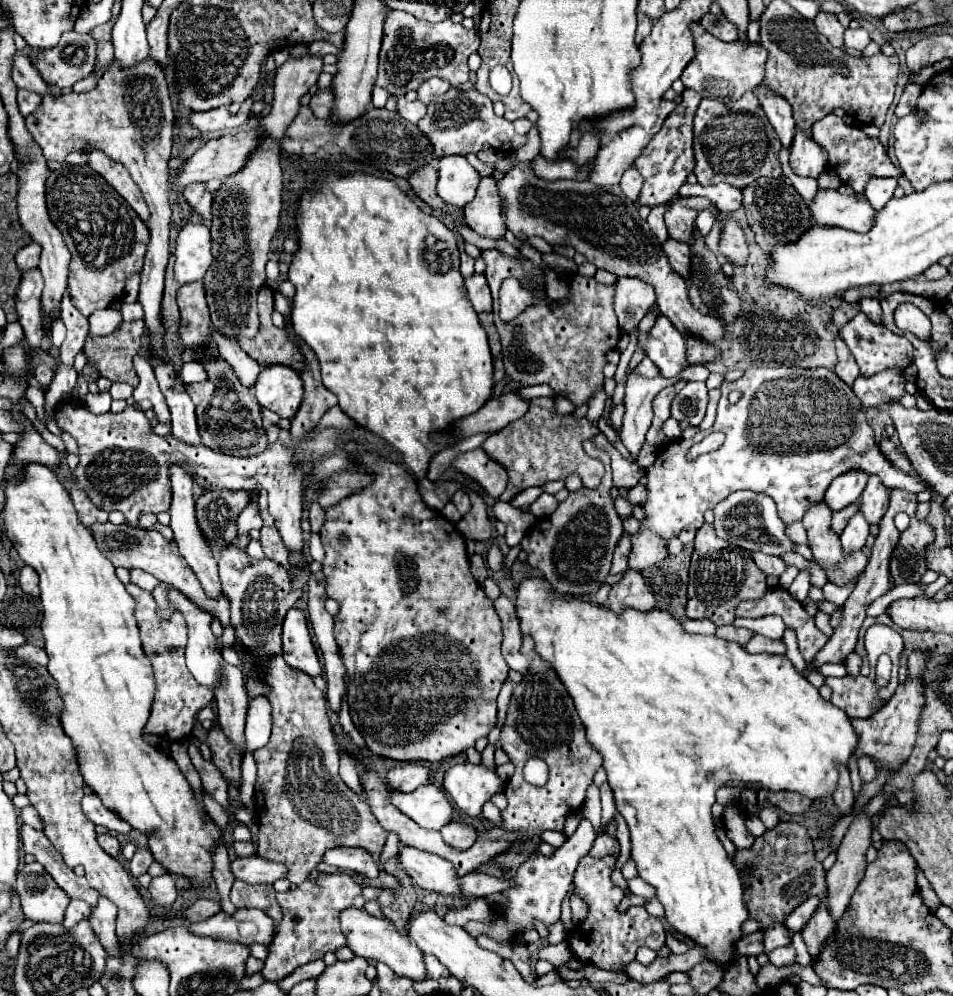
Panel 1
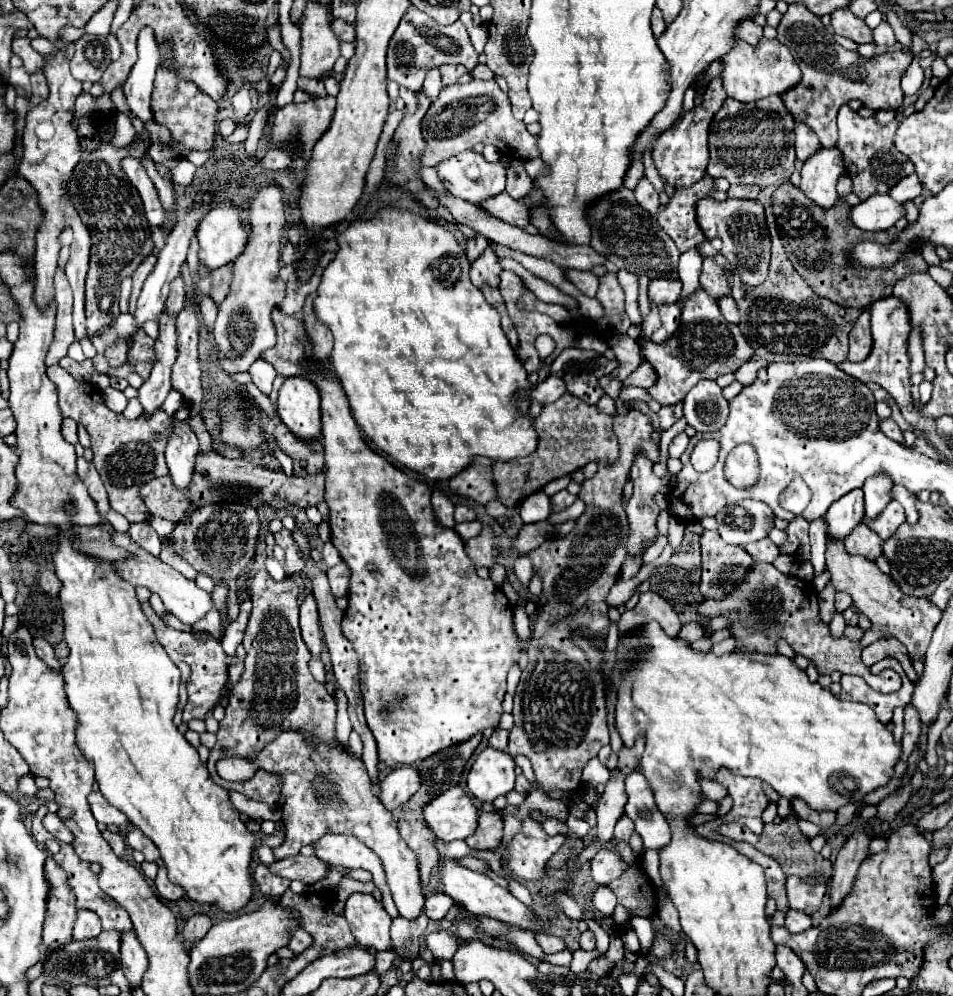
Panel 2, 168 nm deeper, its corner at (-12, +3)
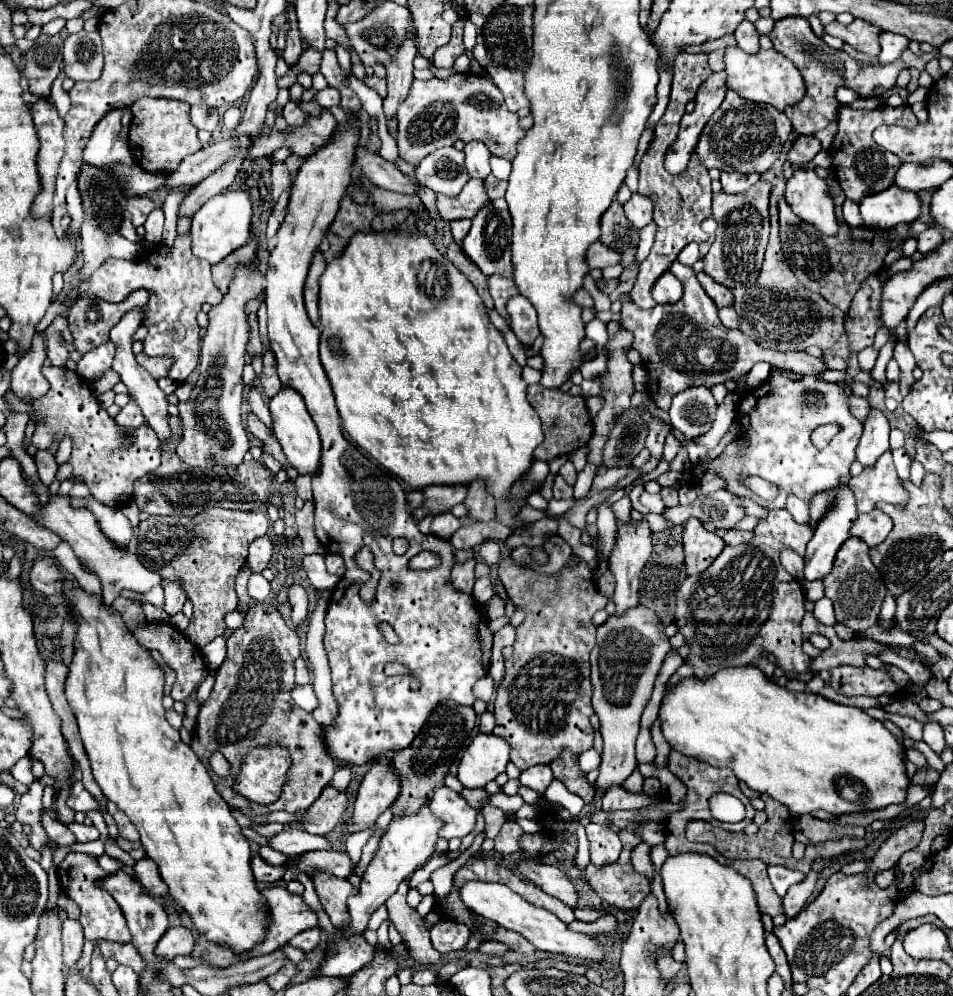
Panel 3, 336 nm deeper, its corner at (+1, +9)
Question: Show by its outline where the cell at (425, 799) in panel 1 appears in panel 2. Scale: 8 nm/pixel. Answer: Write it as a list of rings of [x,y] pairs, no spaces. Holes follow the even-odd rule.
[[[460,786],[438,794],[424,806],[424,820],[432,832],[446,842],[470,836],[476,830],[476,818],[478,808]]]

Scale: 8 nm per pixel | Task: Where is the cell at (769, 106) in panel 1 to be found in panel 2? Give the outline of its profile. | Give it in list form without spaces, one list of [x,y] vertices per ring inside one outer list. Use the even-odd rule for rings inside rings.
[[[796,122],[794,134],[796,134],[796,156],[798,156],[798,160],[806,160],[808,156],[812,156],[820,148],[818,136],[814,134],[814,130],[810,130],[810,126]]]

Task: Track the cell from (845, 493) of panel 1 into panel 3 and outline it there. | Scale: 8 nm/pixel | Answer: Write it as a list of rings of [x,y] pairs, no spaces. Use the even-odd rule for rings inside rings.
[[[849,486],[841,488],[835,498],[835,506],[825,514],[825,518],[813,530],[813,538],[805,552],[805,580],[821,580],[831,572],[833,560],[841,544],[849,538],[849,528],[857,518],[855,498]]]

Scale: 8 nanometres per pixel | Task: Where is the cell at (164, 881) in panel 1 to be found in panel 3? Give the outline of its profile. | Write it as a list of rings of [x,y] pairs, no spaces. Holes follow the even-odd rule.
[[[143,858],[143,860],[135,862],[133,870],[135,870],[135,876],[141,882],[141,886],[151,896],[165,896],[167,894],[167,884],[161,880],[157,864],[151,858]]]

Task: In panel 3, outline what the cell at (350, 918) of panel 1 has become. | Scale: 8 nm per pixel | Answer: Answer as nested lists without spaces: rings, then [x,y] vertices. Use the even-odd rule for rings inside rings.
[[[313,872],[313,884],[315,892],[323,904],[323,910],[329,914],[331,924],[335,928],[343,928],[349,922],[349,914],[345,908],[345,902],[353,892],[357,894],[357,888],[353,888],[345,878],[337,878],[329,872]]]

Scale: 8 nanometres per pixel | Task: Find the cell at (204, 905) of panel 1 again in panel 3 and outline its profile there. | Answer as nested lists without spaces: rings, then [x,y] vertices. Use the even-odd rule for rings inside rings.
[[[175,926],[161,936],[161,940],[155,946],[155,952],[165,960],[173,960],[175,956],[191,956],[193,944],[195,944],[195,936],[191,934],[191,930],[183,926]]]

